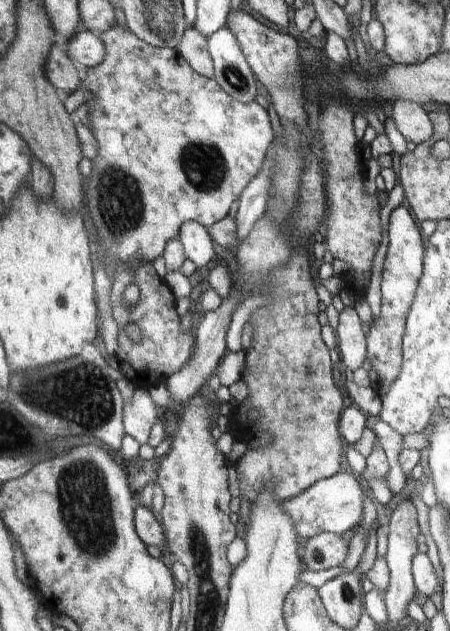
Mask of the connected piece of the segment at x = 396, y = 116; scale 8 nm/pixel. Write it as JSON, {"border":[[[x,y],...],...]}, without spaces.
{"border":[[[397,100],[391,104],[388,113],[397,129],[407,141],[421,143],[429,140],[434,133],[434,126],[423,107],[409,100]]]}

